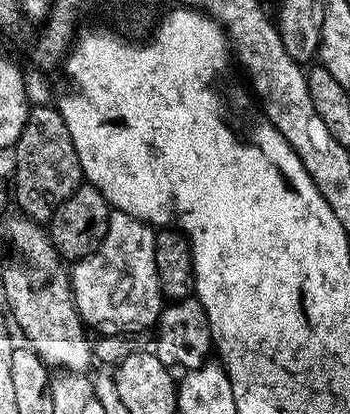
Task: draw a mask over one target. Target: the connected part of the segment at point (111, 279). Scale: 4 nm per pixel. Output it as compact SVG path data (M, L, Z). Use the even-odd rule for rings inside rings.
M116 210L109 216L109 228L105 232L103 243L88 258L78 259L69 270L71 294L75 297L75 307L84 327L92 331L99 330L95 332L100 335L123 334L131 332L127 330L143 330L146 326L154 327L158 323L165 299L157 280L155 236L156 231L152 227L125 212Z

